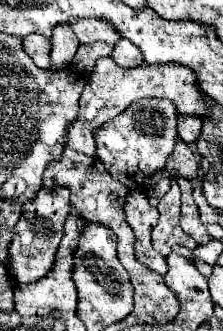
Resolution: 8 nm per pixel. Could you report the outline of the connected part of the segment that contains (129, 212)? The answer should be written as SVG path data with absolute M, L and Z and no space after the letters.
M133 189L125 197L125 219L131 223L135 235L135 254L137 259L149 269L165 276L168 272L167 256L157 253L151 247L151 231L157 225L159 211L149 205L147 195L141 189Z

